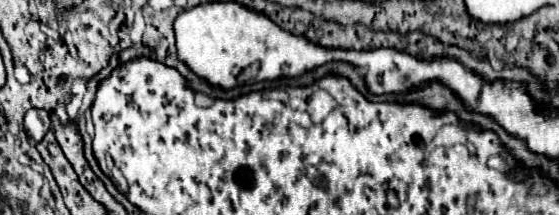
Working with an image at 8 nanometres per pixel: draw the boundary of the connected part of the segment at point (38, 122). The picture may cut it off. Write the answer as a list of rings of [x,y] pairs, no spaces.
[[[31,109],[31,129],[27,129],[29,137],[41,141],[41,137],[49,131],[49,113],[41,109]]]

